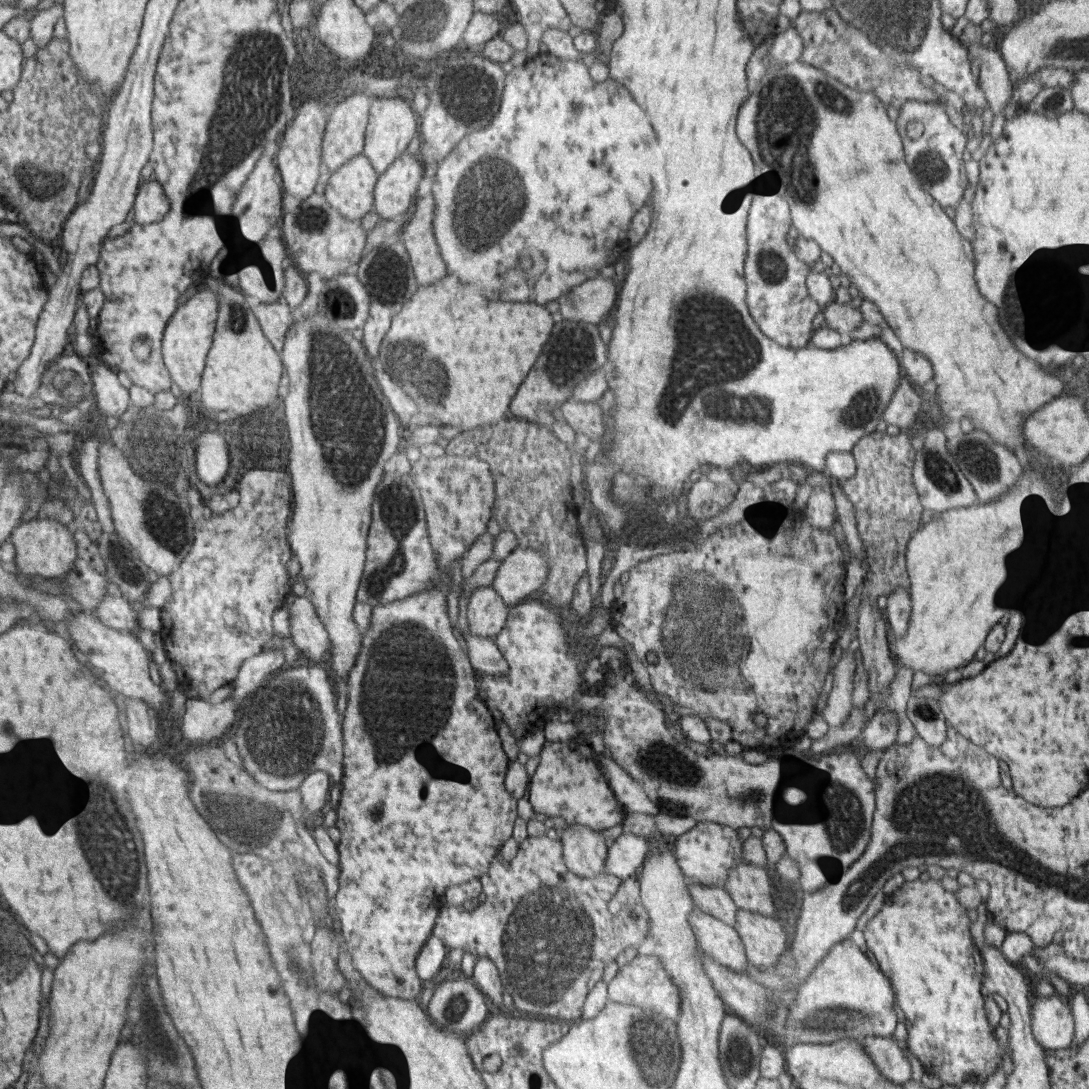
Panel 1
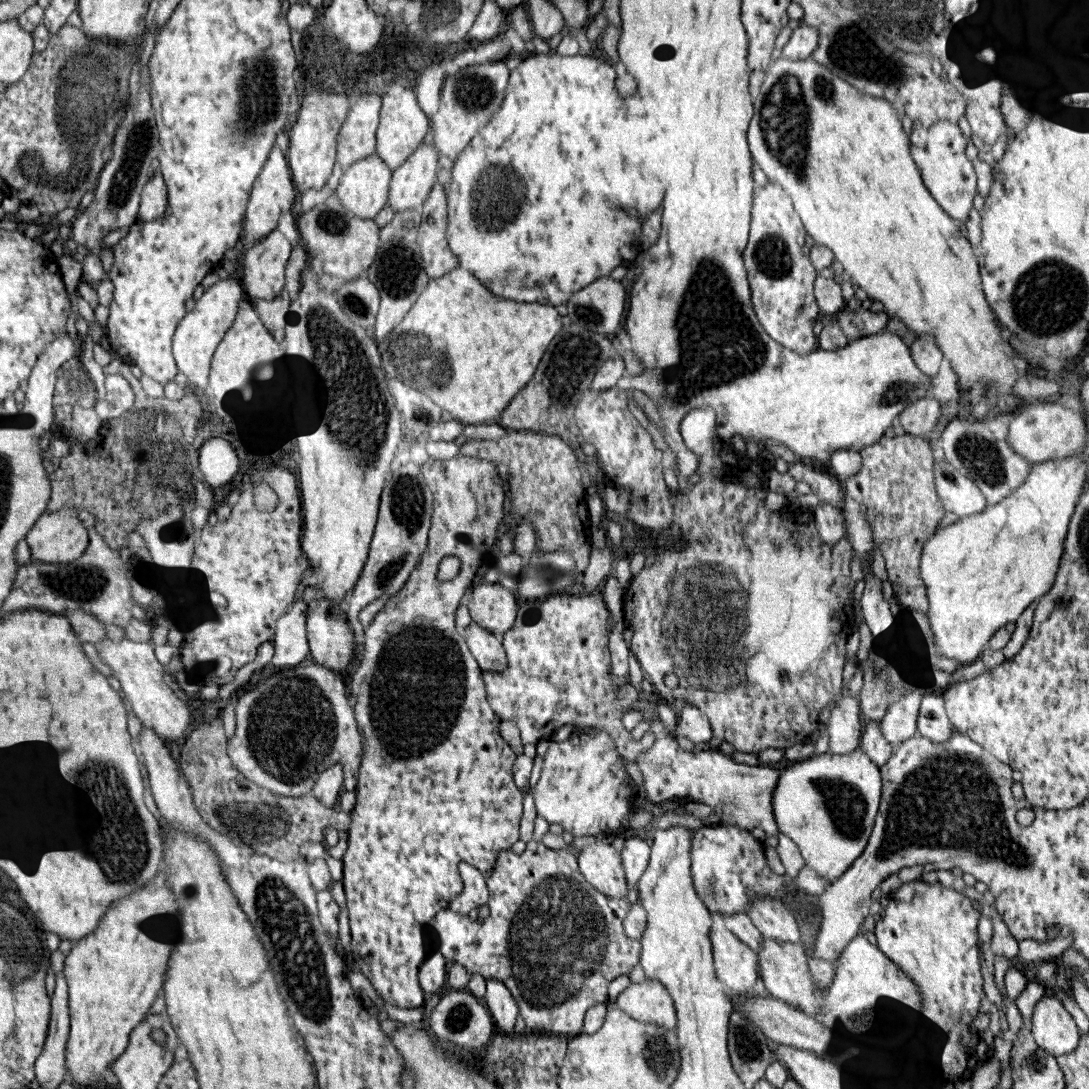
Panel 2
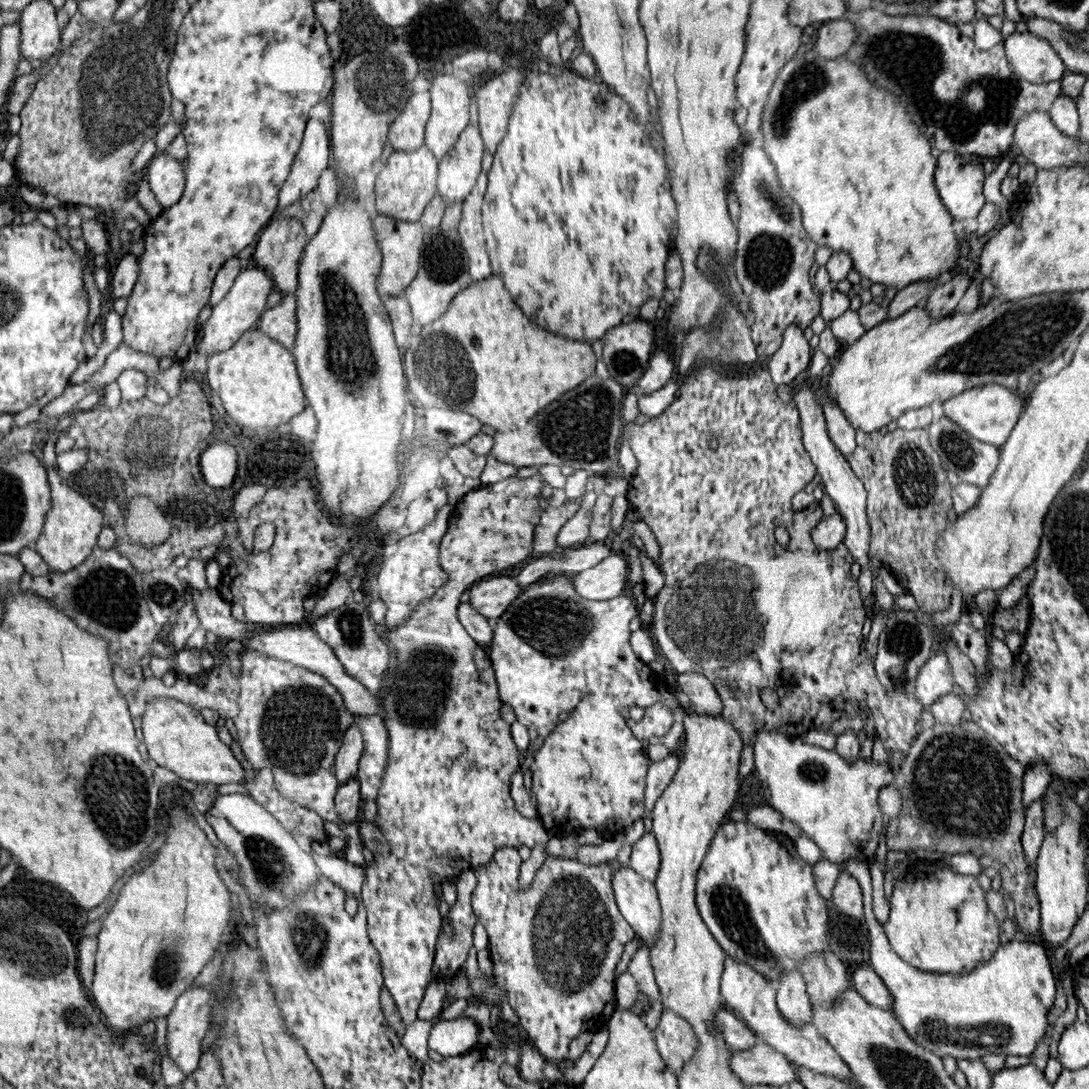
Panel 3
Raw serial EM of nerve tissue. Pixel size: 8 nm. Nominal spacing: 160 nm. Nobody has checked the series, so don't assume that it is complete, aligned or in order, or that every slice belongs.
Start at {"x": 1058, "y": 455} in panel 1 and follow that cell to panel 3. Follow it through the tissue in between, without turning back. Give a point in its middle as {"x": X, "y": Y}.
{"x": 990, "y": 413}

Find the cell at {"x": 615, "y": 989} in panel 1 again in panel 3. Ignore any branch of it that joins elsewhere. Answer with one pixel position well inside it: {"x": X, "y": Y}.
{"x": 676, "y": 1042}

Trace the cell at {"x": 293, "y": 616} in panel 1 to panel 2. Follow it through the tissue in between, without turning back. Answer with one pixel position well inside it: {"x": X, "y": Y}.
{"x": 330, "y": 640}

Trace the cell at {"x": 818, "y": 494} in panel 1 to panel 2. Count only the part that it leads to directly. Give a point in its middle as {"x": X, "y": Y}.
{"x": 829, "y": 521}

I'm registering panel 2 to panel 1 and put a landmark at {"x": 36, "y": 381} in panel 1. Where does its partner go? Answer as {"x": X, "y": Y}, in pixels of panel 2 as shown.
{"x": 36, "y": 381}

